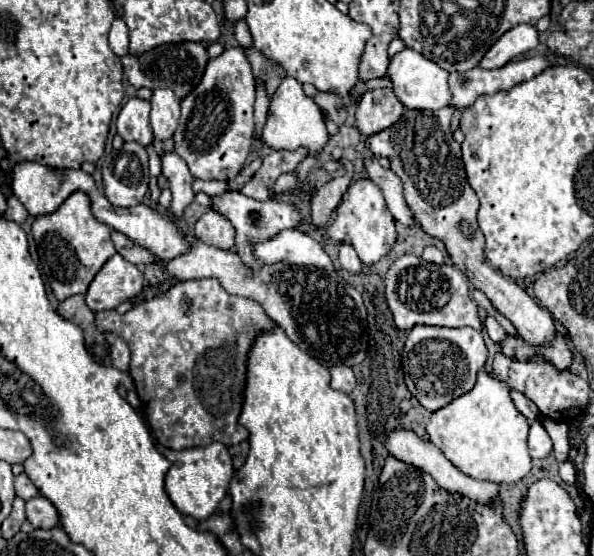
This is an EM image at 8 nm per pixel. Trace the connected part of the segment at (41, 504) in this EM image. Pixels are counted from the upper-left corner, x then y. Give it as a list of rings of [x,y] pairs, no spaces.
[[[35,496],[27,502],[27,520],[35,528],[43,528],[43,530],[51,530],[61,524],[57,508],[45,496]]]

